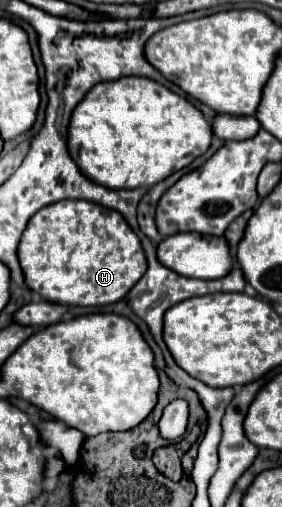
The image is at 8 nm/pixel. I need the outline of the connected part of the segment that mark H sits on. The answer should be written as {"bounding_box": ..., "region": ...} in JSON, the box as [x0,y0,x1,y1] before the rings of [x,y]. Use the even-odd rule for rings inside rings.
{"bounding_box":[19,201,147,305],"region":[[[59,201],[35,213],[19,243],[19,263],[27,287],[63,305],[109,305],[121,301],[147,271],[137,233],[117,211],[91,201]]]}

